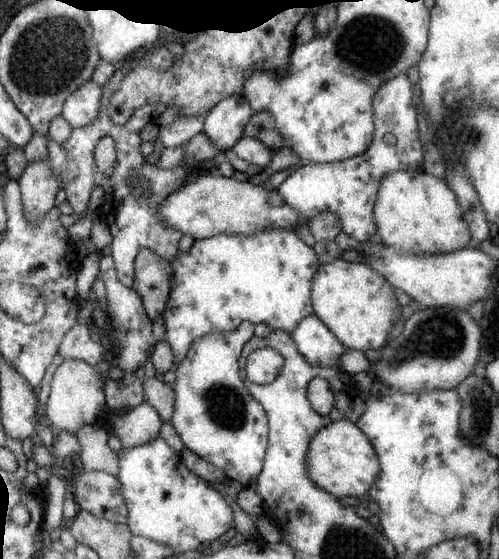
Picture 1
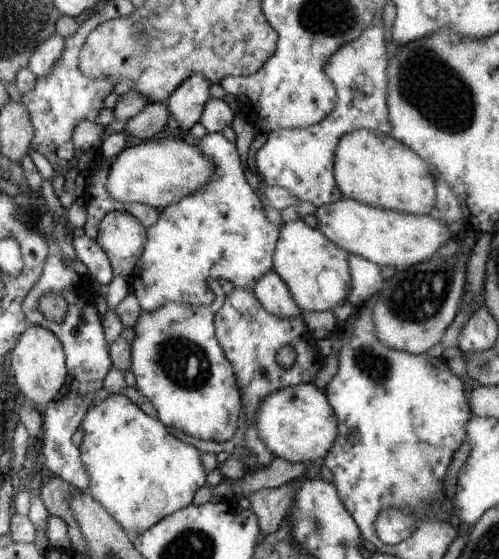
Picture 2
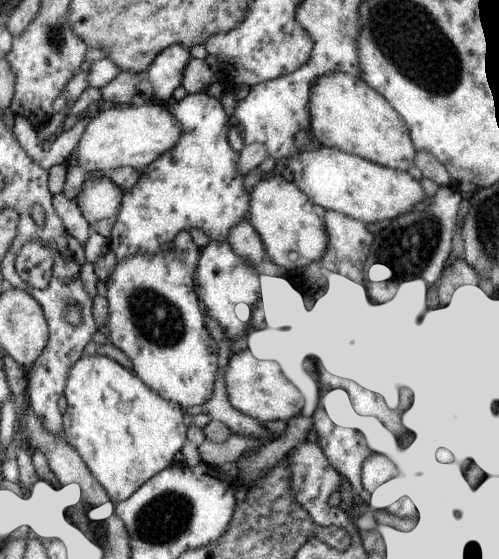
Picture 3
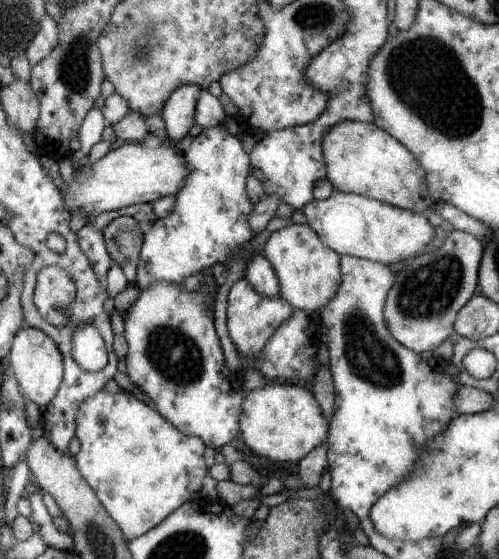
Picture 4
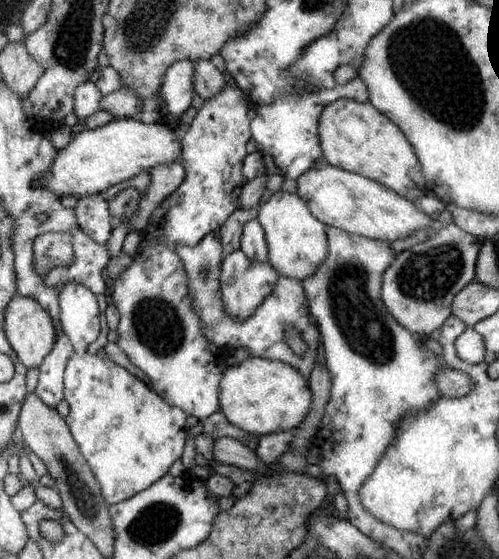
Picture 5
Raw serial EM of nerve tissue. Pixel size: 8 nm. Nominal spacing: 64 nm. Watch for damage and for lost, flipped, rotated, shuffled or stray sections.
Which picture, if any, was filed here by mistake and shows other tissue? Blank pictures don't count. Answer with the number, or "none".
none

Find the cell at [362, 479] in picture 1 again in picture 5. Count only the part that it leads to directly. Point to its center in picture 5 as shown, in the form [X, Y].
[263, 398]

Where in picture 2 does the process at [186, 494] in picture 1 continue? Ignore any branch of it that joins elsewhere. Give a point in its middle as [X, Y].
[143, 474]

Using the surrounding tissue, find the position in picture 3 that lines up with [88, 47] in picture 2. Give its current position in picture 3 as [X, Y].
[68, 11]

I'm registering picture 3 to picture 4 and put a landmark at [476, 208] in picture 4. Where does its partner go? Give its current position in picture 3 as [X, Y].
[458, 166]

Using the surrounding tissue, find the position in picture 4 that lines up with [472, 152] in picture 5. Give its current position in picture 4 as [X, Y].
[471, 157]

